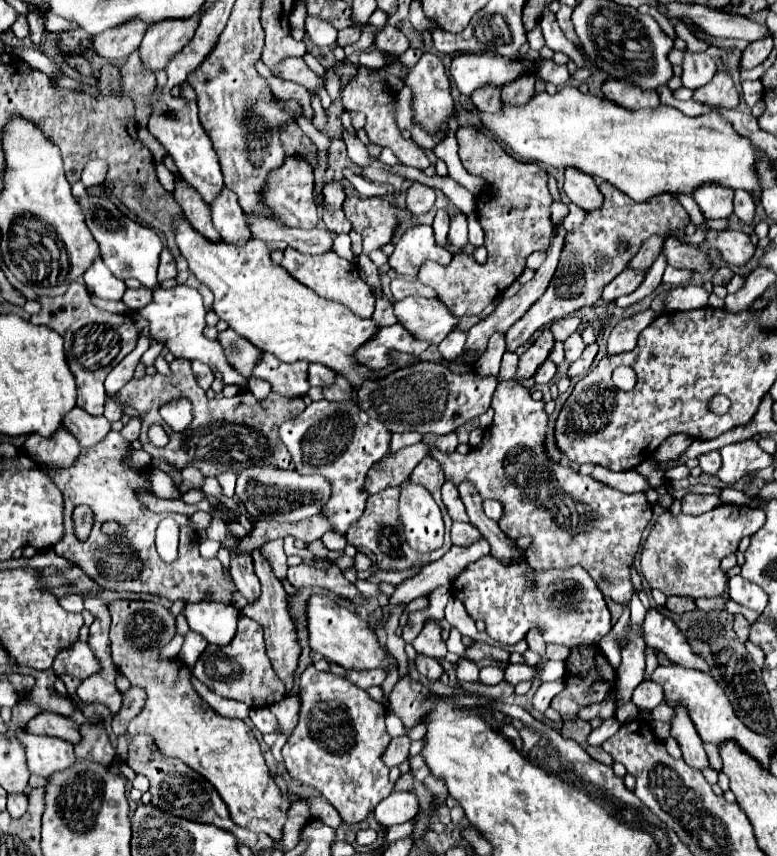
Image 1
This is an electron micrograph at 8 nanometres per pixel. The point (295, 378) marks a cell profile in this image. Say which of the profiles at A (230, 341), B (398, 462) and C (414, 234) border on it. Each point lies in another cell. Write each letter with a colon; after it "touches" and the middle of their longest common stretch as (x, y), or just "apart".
A: touches (257, 363)
B: apart
C: apart

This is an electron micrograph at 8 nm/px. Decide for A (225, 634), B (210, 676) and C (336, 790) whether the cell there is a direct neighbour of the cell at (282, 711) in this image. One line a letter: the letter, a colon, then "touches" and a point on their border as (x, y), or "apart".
A: apart
B: touches (277, 701)
C: touches (298, 715)

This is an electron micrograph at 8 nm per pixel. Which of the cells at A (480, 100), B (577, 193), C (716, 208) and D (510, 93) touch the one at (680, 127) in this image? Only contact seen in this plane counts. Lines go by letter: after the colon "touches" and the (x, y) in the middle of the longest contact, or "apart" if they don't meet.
A: touches (491, 112)
B: touches (579, 170)
C: touches (714, 183)
D: touches (518, 104)

